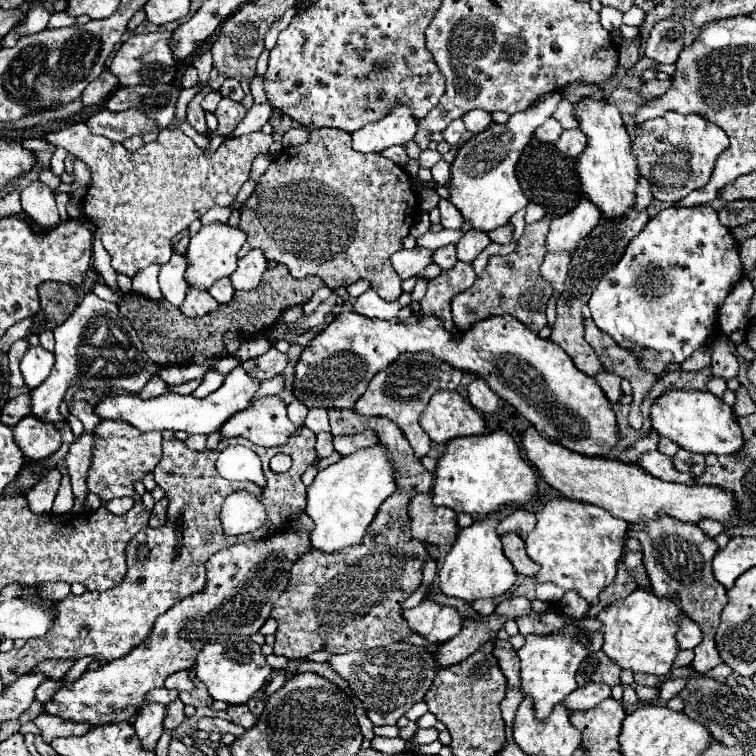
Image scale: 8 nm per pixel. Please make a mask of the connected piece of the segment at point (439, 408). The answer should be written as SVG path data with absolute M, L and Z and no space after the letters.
M440 390L420 416L420 424L434 442L446 444L458 436L484 434L482 414L458 392Z

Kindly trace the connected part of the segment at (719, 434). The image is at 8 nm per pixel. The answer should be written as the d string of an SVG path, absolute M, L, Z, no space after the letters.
M672 390L662 394L652 410L652 428L660 436L674 440L680 448L698 454L738 454L744 448L744 436L734 410L710 392L696 390Z

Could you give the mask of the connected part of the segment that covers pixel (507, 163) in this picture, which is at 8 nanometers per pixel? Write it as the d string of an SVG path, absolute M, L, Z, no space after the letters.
M558 92L546 94L538 98L530 110L510 116L506 124L490 124L490 128L476 134L458 150L456 160L452 162L452 178L448 190L450 202L460 210L464 222L470 224L470 228L492 232L504 226L512 214L526 208L528 198L524 196L516 178L516 162L524 146L530 142L532 132L554 114L560 100L562 96Z

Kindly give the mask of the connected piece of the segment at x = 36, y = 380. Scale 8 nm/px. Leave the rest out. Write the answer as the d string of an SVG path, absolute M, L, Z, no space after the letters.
M42 346L30 348L20 362L20 370L26 386L38 388L50 376L52 366L54 366L54 354L50 350L44 350Z

